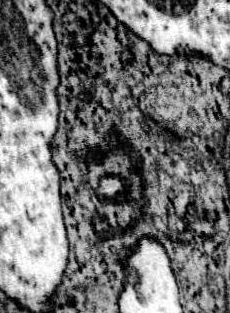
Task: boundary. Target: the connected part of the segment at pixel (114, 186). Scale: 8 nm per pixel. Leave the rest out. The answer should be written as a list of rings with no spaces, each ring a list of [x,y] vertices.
[[[104,177],[104,179],[100,181],[100,189],[98,189],[98,193],[100,193],[102,197],[116,199],[116,201],[118,201],[118,195],[124,193],[124,191],[126,191],[126,183],[124,183],[124,179],[120,179],[120,177]]]

